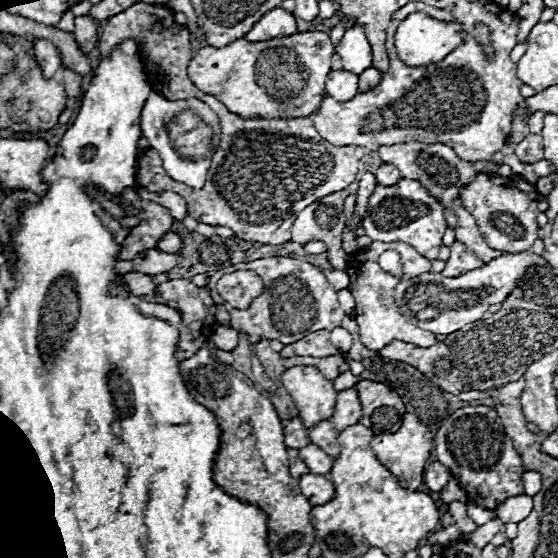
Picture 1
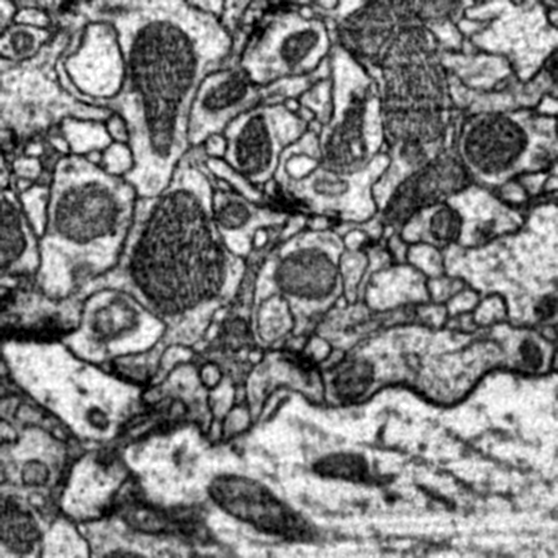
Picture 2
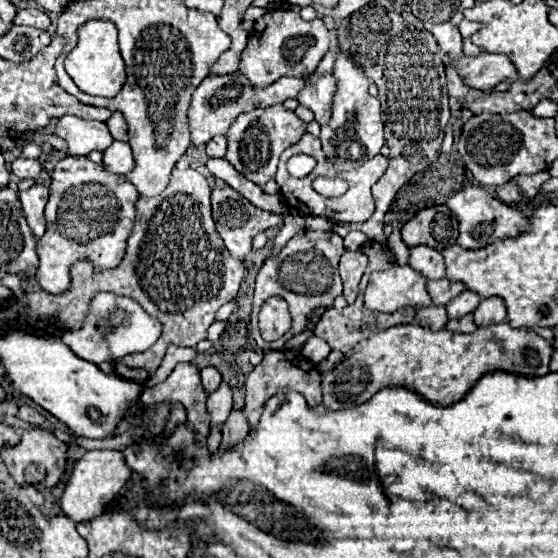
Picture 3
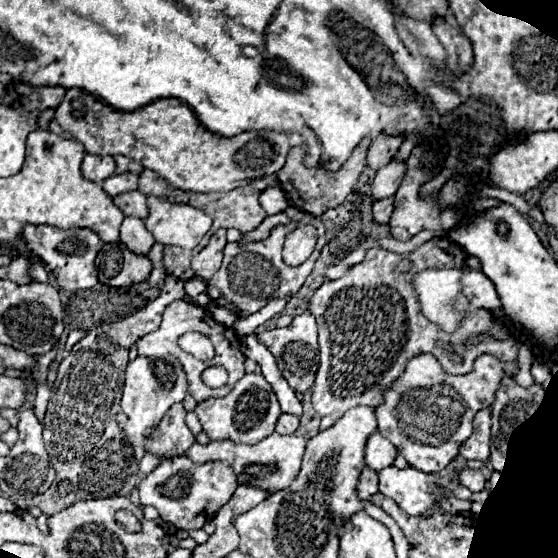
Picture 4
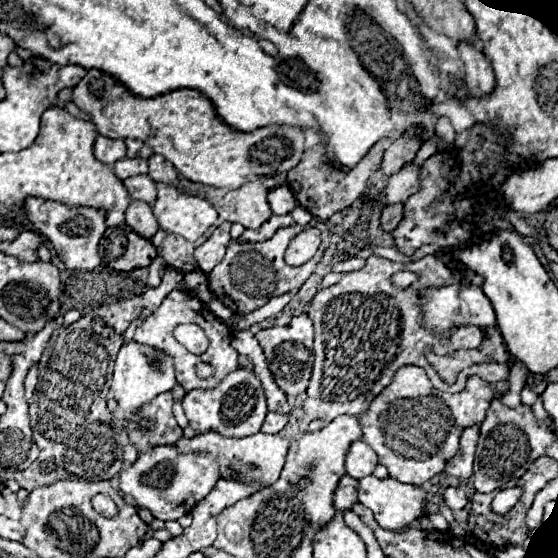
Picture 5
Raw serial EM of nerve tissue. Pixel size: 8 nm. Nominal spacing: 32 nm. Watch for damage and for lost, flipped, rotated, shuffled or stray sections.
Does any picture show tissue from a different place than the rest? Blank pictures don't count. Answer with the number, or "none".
none

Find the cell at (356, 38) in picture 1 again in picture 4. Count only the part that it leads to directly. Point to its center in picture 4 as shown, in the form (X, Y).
(416, 490)

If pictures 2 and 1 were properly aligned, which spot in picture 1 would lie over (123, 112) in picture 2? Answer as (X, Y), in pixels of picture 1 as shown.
(388, 78)

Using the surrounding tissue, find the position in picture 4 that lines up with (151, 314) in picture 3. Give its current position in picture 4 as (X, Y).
(411, 296)

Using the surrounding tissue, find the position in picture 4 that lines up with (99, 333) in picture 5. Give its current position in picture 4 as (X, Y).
(105, 349)

